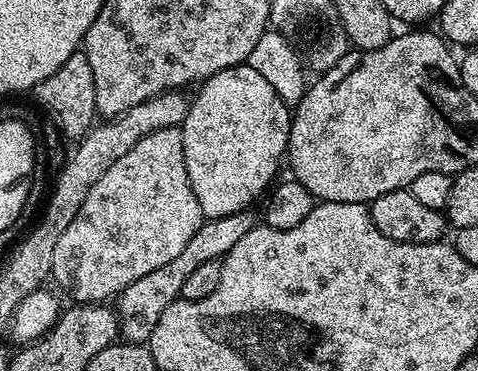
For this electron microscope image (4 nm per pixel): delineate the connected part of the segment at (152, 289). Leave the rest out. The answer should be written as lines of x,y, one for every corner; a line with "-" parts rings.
248,210
229,214
225,218
204,219
197,234
189,238
185,250
181,250
181,254
173,258
173,262
165,262
161,270
153,270
153,274
145,274
145,278
137,278
137,282
133,282
124,292
120,292
117,297
117,311
122,339
129,344
147,344
161,314
165,314
165,306
180,299
179,291
185,278
189,278
189,274
197,270
197,266
202,266
210,260
219,260
226,256
229,250
233,250
233,246
237,246
237,242
241,242
241,238
245,238
245,234
249,234
249,230
256,227
257,216
255,220
253,213
254,211

